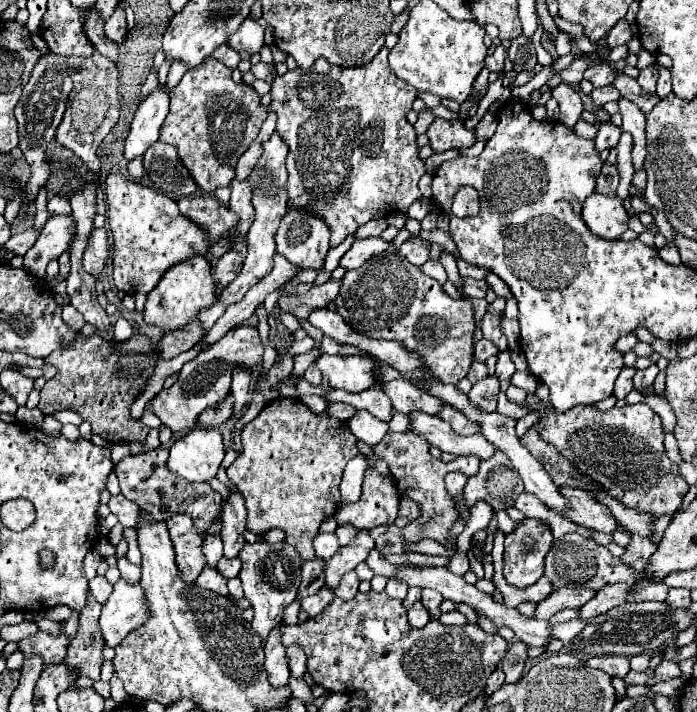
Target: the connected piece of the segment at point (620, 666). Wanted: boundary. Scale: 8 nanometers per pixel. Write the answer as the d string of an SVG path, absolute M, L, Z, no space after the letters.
M603 655L603 657L591 657L587 661L589 667L595 667L595 669L601 669L613 677L621 677L625 679L625 675L631 671L629 667L629 657L623 657L623 655Z

